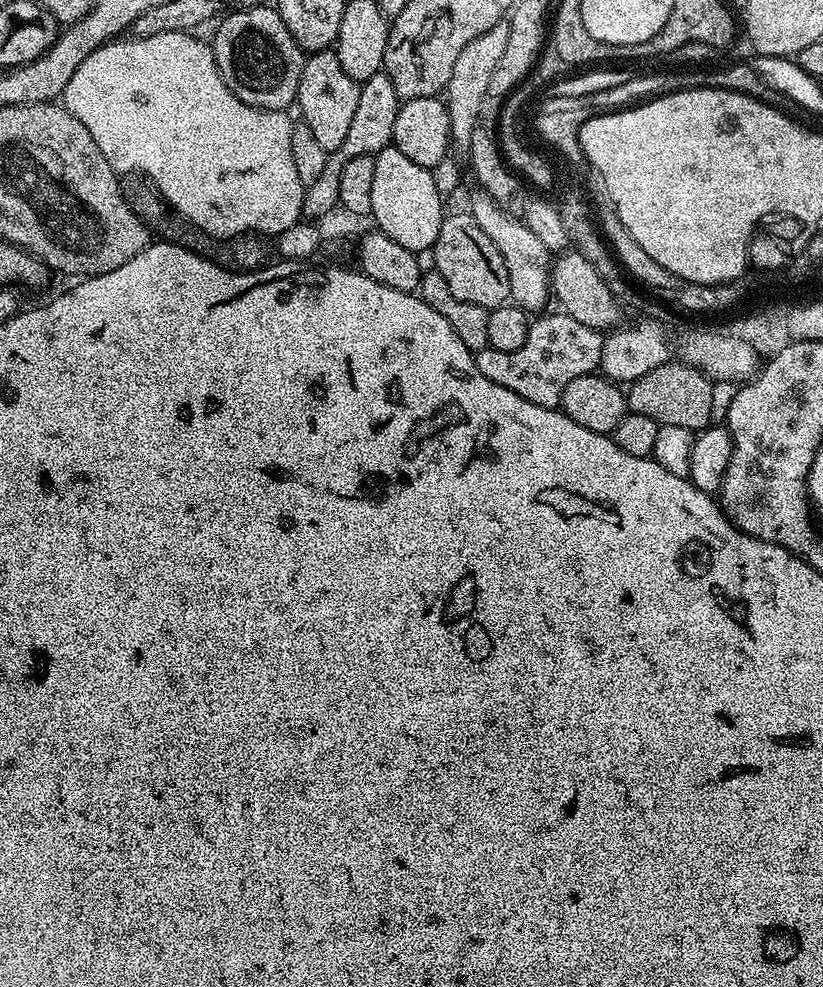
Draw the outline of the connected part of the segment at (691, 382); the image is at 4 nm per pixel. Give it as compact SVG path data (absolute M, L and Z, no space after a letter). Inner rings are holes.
M669 362L632 381L626 392L628 411L646 414L646 418L654 418L658 425L669 424L703 430L714 420L711 412L713 385L713 381L697 368L691 368L683 362Z

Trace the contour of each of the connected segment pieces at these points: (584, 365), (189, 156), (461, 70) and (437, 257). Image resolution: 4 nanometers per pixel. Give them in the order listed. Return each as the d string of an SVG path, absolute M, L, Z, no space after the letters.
M556 310L553 316L544 315L548 314L537 315L529 323L526 342L521 348L503 352L487 347L475 353L476 365L490 382L506 386L506 390L514 390L514 394L522 394L526 402L559 409L566 385L574 382L574 378L593 375L599 369L604 336L597 329L578 322L578 318L570 318L562 310Z
M155 32L149 36L138 36L135 34L129 35L129 40L124 40L126 38L115 38L109 40L107 44L103 44L102 47L96 48L87 56L87 58L82 62L82 66L78 66L78 70L74 70L74 78L70 78L70 82L66 82L66 90L64 91L62 97L62 103L68 111L73 112L78 118L78 122L82 122L82 126L86 126L86 130L90 130L90 138L94 138L94 142L98 142L98 150L102 150L102 154L106 158L106 162L110 162L112 169L118 174L143 174L151 183L156 185L160 195L180 213L189 220L191 224L196 224L202 230L206 230L206 234L211 236L219 236L221 238L226 236L237 236L243 232L259 232L261 234L278 234L282 230L290 230L290 226L301 223L302 213L304 210L304 193L305 184L301 182L298 178L298 170L294 166L294 154L290 154L290 134L292 133L292 126L294 123L293 117L290 118L289 114L284 110L273 110L271 108L255 108L250 106L246 102L242 102L238 99L236 95L224 84L224 79L222 74L218 70L216 65L216 53L214 51L213 45L208 44L204 40L199 40L199 35L193 34L191 32Z
M501 22L490 26L490 30L486 30L484 34L478 34L478 38L474 38L470 42L466 42L466 46L462 46L462 54L458 54L458 58L454 62L454 71L450 74L450 82L446 89L446 103L452 131L450 144L460 158L467 157L472 140L478 136L476 115L483 110L484 100L489 99L490 78L494 74L498 62L502 59L502 50L506 50L506 41L509 38L510 26L508 23Z
M470 214L464 216L445 215L442 230L438 230L436 244L430 249L430 257L435 271L446 278L454 298L462 298L462 302L474 302L474 306L482 306L489 310L509 303L510 278L506 274L506 262L502 262L502 254L486 233L478 227L478 222Z

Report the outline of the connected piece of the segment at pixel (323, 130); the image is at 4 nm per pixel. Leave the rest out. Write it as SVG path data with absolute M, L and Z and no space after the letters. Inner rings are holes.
M335 50L313 52L305 59L302 78L298 82L295 107L300 107L299 119L310 131L314 139L328 153L337 152L350 130L350 121L358 111L358 94L360 84L346 70L342 70L342 62L338 62Z

